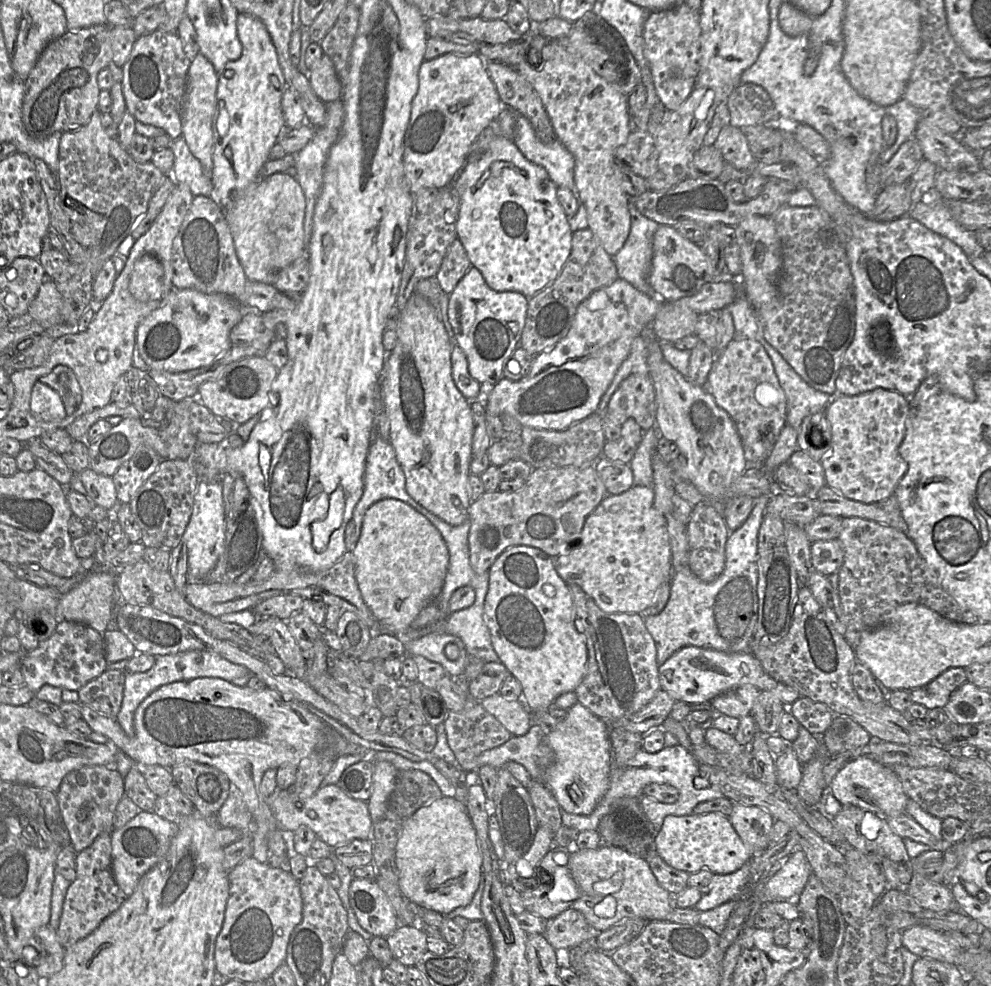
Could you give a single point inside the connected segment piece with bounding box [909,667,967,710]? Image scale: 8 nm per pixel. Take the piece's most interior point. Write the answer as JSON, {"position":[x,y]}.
{"position":[935,694]}

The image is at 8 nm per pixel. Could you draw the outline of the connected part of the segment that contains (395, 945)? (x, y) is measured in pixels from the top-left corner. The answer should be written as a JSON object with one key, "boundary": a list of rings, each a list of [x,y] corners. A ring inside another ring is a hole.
{"boundary":[[[399,924],[386,941],[394,960],[406,967],[414,966],[427,951],[428,937],[417,925]]]}

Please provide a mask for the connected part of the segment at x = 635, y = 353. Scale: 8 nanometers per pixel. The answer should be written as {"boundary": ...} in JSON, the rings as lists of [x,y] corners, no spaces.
{"boundary":[[[642,336],[633,339],[629,355],[616,371],[611,384],[600,399],[596,411],[598,414],[605,415],[611,396],[620,383],[633,373],[648,373],[647,345]]]}

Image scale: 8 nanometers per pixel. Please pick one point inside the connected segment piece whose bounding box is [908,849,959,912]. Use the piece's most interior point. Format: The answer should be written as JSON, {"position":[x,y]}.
{"position":[929,895]}

